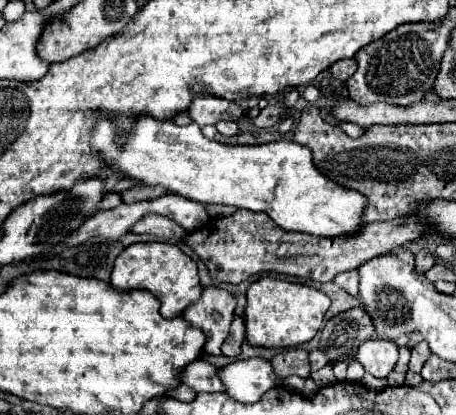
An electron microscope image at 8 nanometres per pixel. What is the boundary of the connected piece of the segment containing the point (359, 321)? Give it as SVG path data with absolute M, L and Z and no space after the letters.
M362 307L348 309L332 317L322 329L318 349L324 351L328 361L350 355L358 343L364 343L374 333L374 325Z

